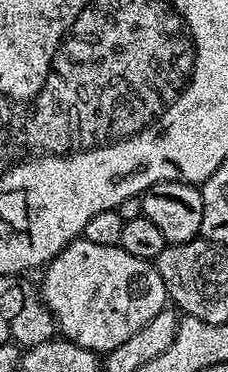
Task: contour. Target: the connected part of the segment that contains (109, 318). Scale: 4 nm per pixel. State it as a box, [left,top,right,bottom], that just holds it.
[42,239,168,355]

